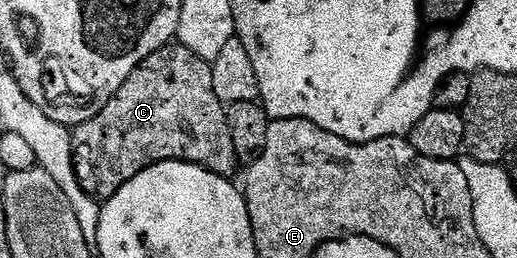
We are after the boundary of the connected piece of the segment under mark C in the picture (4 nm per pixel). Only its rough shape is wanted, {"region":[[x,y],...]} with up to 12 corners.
{"region":[[165,45],[79,126],[101,190],[234,158],[212,65]]}

